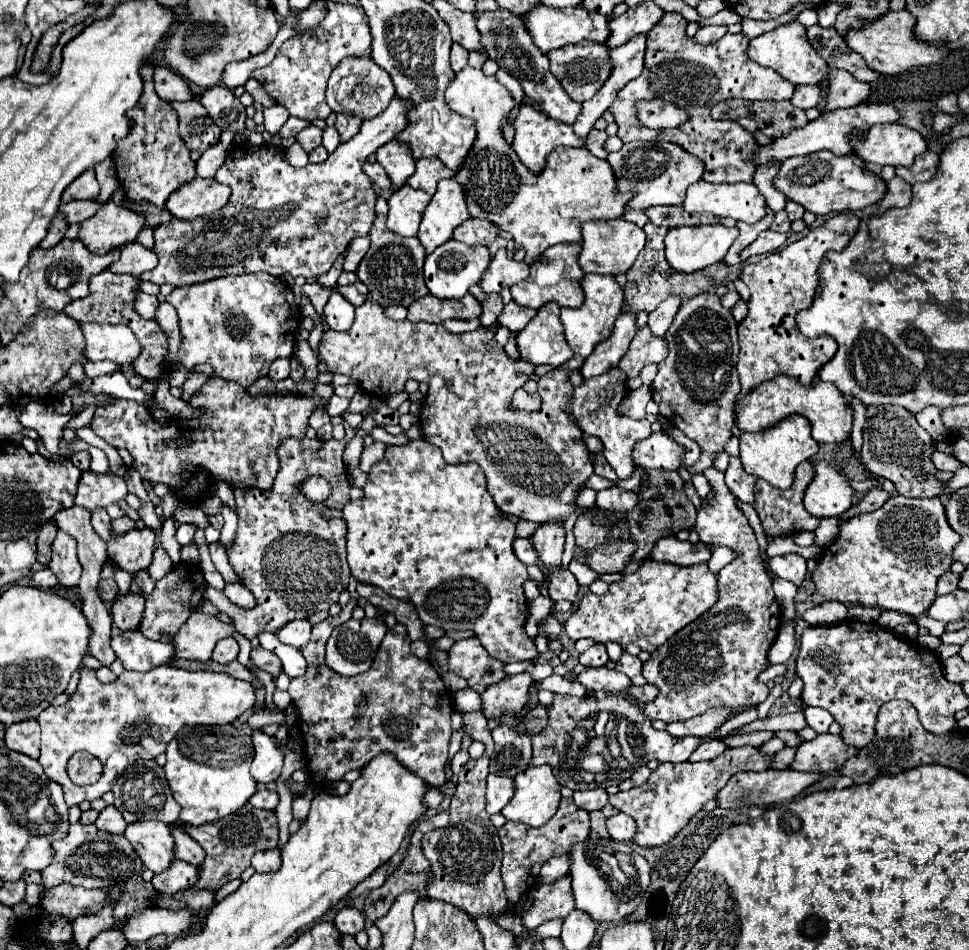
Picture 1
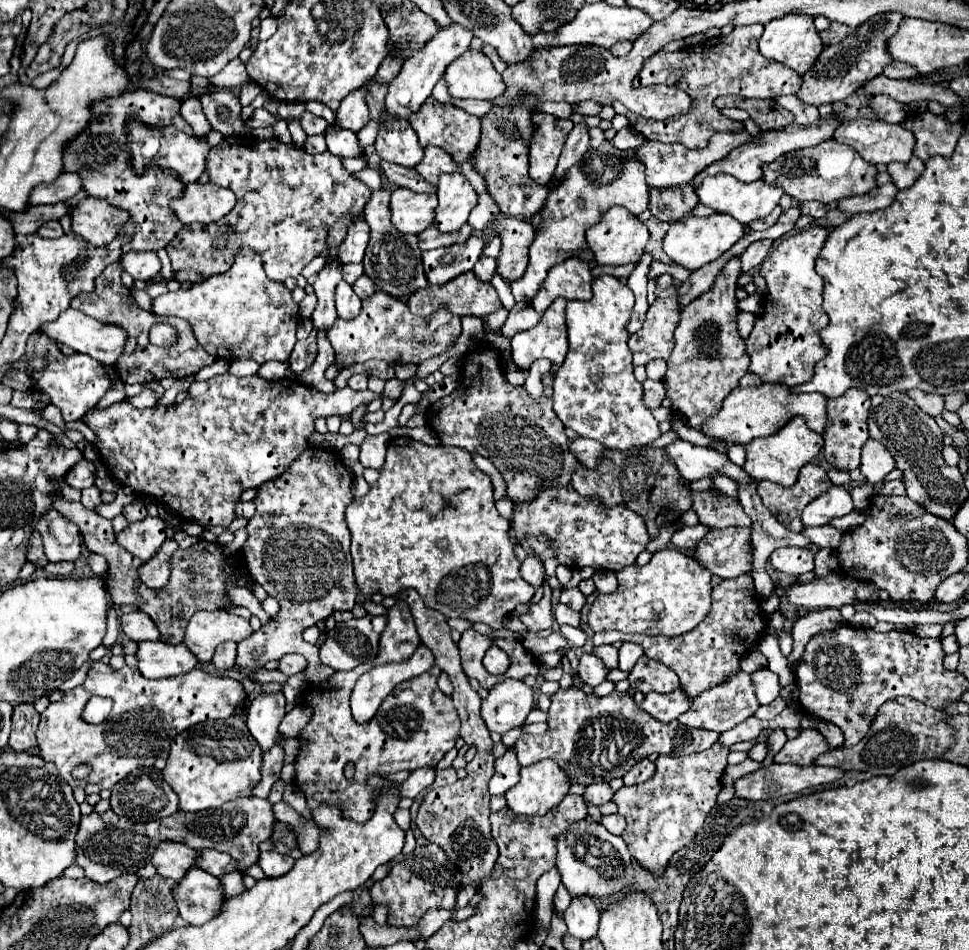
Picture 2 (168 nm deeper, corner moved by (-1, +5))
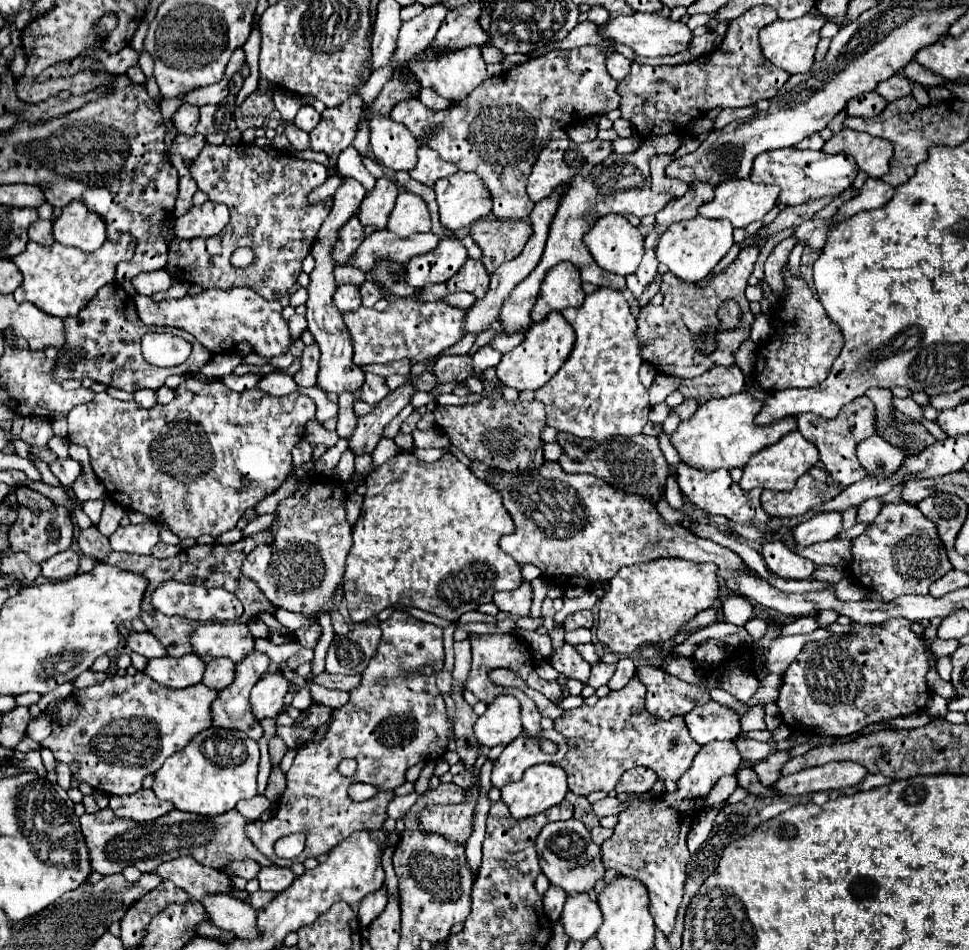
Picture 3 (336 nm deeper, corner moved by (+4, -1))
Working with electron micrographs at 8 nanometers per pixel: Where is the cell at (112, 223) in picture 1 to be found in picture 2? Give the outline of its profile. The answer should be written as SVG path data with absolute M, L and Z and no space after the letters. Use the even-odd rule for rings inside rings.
M82 199L70 213L72 233L82 235L90 245L108 245L128 219L128 213L108 205L104 199Z

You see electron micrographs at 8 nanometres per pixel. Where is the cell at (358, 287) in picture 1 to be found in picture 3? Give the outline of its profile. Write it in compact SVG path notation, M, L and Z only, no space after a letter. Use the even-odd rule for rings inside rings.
M365 281L365 283L359 287L359 291L361 291L361 305L363 305L363 307L373 307L373 305L383 297L381 289L379 289L373 281Z

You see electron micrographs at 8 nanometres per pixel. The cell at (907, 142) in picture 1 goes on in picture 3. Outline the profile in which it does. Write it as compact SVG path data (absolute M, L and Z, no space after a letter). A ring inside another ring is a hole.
M843 129L835 133L823 145L825 153L847 153L851 155L859 169L869 177L883 177L891 169L895 145L881 137L871 137L869 133L861 133L855 129Z

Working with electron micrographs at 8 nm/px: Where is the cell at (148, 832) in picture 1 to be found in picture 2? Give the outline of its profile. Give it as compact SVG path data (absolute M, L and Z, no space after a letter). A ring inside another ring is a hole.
M160 843L156 847L156 853L152 857L152 865L162 877L170 877L174 881L182 879L186 875L186 869L196 865L196 857L200 853L190 849L188 845L182 843Z

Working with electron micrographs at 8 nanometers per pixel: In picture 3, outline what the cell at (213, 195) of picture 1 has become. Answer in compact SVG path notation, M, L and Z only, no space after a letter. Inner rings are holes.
M205 201L203 205L193 205L185 215L175 219L173 231L179 239L213 237L229 221L229 207L223 203Z

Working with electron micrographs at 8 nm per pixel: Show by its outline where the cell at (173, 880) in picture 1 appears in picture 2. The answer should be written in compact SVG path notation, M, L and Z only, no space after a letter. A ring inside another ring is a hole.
M192 867L174 887L174 899L180 917L188 925L202 925L210 921L226 901L220 879L212 877L200 867Z

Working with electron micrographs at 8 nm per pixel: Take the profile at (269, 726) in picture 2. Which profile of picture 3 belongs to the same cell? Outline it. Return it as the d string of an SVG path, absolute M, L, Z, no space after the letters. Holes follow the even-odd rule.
M267 673L251 691L251 711L257 721L265 717L277 717L285 707L283 697L289 689L289 681L281 673Z

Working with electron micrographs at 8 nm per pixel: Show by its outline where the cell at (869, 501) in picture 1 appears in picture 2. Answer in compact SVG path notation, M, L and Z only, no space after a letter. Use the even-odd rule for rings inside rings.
M896 479L896 481L886 481L880 489L882 495L906 495L906 487L902 483L902 479Z

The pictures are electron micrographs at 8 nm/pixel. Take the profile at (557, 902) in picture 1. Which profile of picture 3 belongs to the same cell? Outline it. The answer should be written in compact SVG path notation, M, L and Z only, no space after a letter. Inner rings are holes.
M549 887L549 891L545 893L543 897L543 907L545 907L545 915L555 923L561 915L561 909L563 909L563 903L567 899L567 893L563 889L557 889L557 887Z

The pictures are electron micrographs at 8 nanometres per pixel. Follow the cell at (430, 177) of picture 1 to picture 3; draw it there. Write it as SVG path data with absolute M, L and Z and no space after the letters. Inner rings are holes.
M423 145L423 147L419 147L419 163L415 165L415 169L409 171L409 175L413 179L421 181L423 185L433 185L437 179L449 177L455 171L457 171L457 167L443 161L437 151Z

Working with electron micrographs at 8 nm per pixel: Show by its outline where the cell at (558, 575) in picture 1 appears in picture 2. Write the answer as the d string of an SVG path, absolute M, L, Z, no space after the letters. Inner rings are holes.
M574 587L574 589L566 589L566 591L562 591L562 595L560 595L560 603L568 605L570 609L574 609L574 611L580 613L582 607L586 605L586 597L580 593L578 587Z

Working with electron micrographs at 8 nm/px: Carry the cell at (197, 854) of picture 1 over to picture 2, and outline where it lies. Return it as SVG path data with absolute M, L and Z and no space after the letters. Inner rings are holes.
M204 849L200 853L200 859L198 859L198 867L202 867L204 871L212 873L214 877L222 877L226 873L232 873L232 871L238 871L238 861L232 859L230 855L226 853L220 853L220 851L214 851L214 849Z

